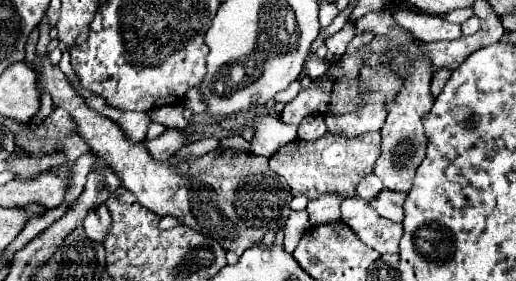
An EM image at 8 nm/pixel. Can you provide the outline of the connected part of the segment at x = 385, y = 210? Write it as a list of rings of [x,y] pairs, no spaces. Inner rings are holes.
[[[384,189],[374,201],[370,201],[370,205],[386,219],[394,221],[394,223],[402,223],[404,215],[402,215],[402,205],[404,205],[406,193],[396,193],[396,191],[388,191]]]

